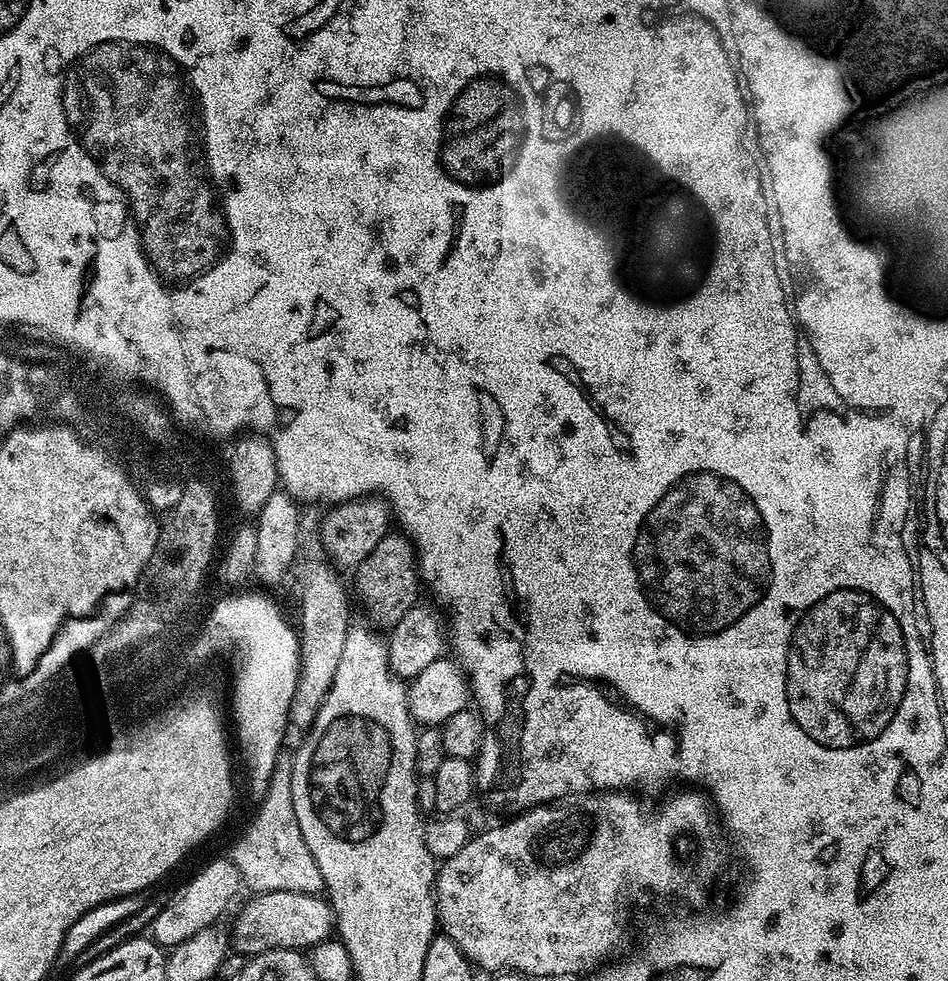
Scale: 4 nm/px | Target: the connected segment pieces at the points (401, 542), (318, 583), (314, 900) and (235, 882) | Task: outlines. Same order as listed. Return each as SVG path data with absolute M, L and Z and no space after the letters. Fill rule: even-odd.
M389 531L355 568L354 576L356 596L377 629L391 630L402 619L402 614L406 614L406 610L410 610L421 599L422 577L416 562L416 549L412 547L411 540L399 531Z
M327 559L304 560L298 564L300 568L300 624L298 635L300 642L300 676L294 690L293 702L289 708L289 721L295 723L300 730L307 729L314 722L330 686L334 682L334 674L338 670L338 658L342 658L342 646L346 646L346 634L350 627L348 621L348 596L344 593L344 584L340 581L341 573Z
M274 890L251 897L240 908L236 921L230 927L230 944L235 951L251 958L260 952L275 948L307 950L334 932L332 905L323 895L310 892Z
M230 858L212 860L205 868L200 868L164 905L160 913L152 920L151 939L161 948L171 950L177 948L186 938L198 934L198 930L206 930L217 923L216 920L232 904L232 899L242 889L240 871Z

